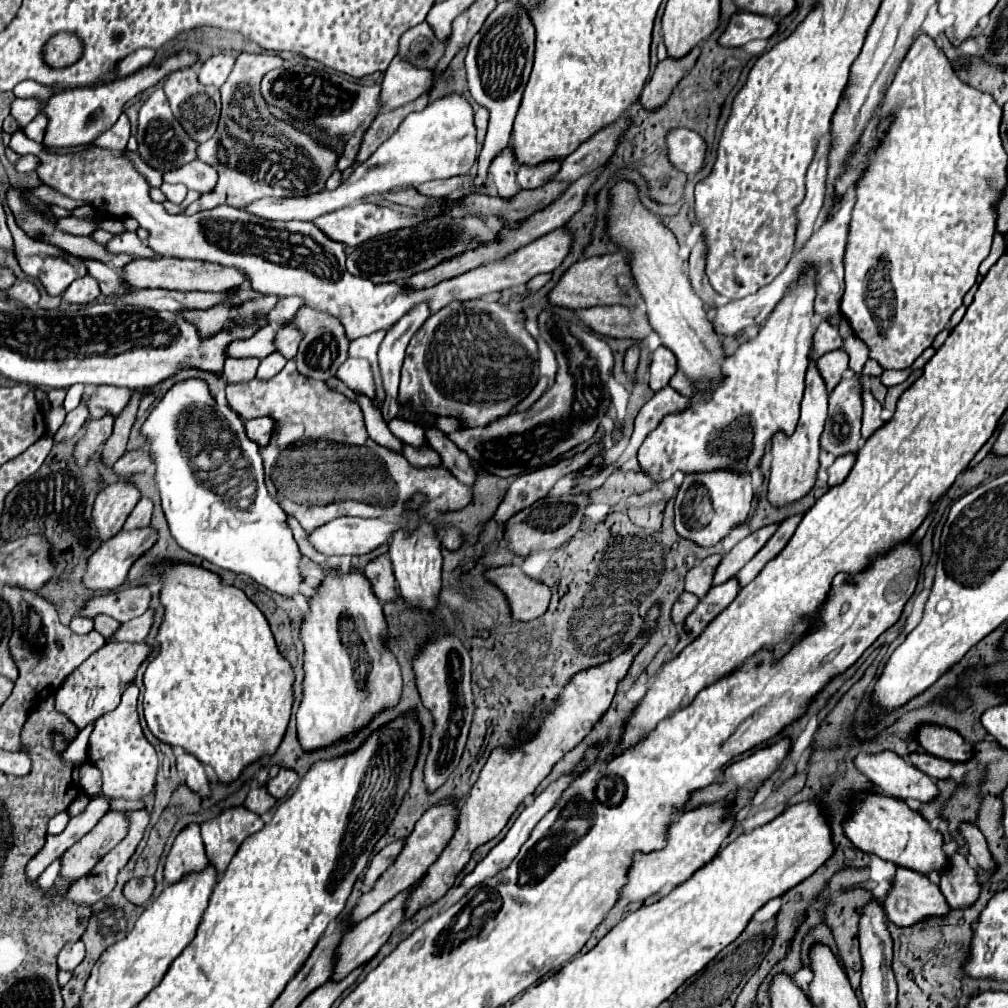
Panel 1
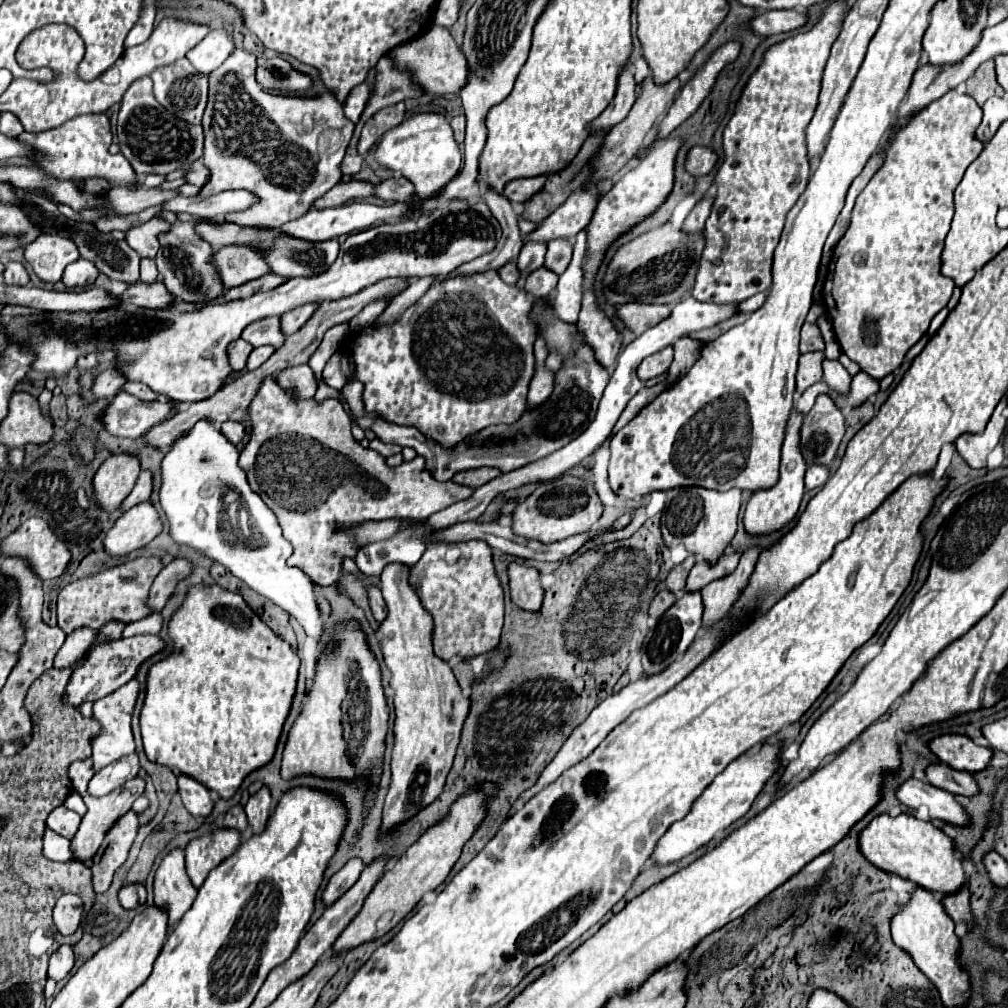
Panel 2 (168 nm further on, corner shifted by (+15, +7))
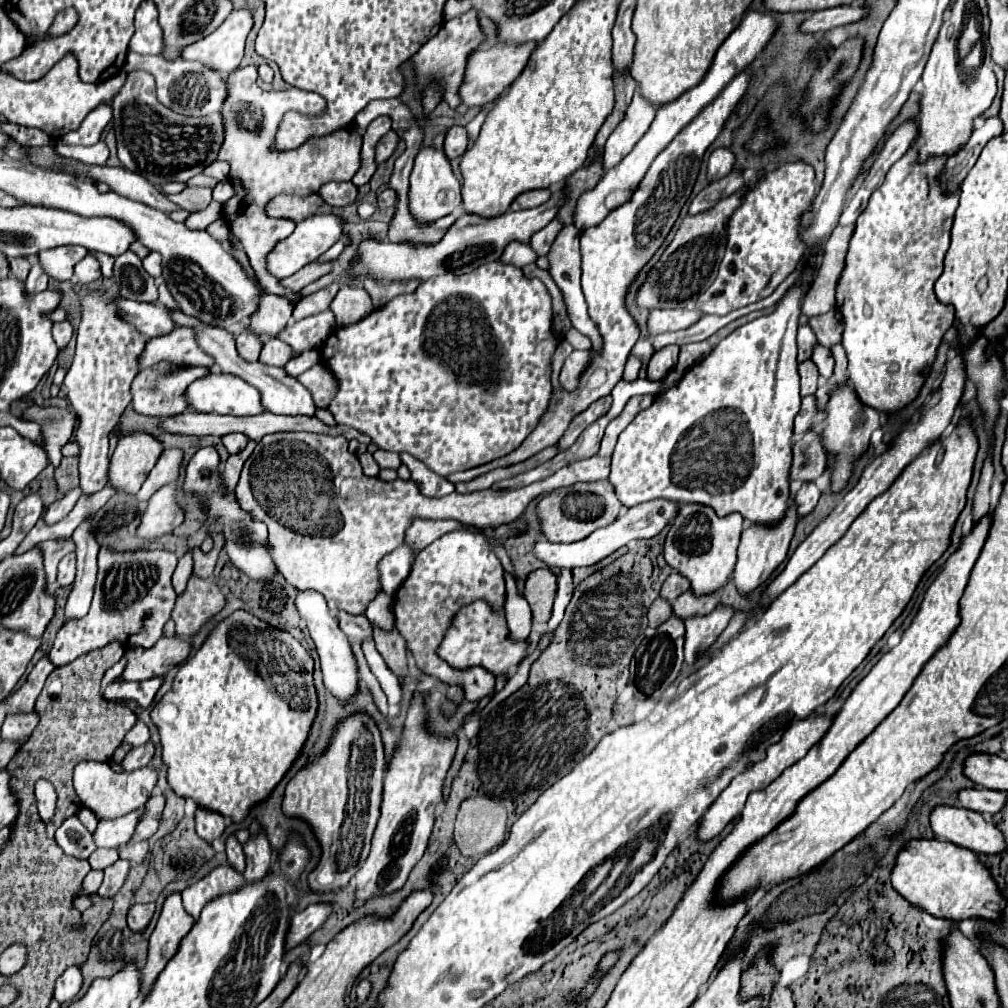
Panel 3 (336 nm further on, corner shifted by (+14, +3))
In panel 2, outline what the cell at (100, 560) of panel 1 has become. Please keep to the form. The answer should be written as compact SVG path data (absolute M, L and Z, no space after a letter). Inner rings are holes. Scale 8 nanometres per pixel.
M145 501L137 507L131 507L117 519L117 523L105 533L103 549L111 557L127 555L153 541L161 533L161 529L163 525L155 507Z

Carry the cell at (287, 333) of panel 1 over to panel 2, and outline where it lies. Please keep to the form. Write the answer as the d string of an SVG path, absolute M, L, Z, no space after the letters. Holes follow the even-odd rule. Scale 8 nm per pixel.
M307 303L307 305L301 305L301 307L281 315L281 331L283 331L283 335L289 337L291 333L295 333L313 315L315 309L317 309L317 303Z

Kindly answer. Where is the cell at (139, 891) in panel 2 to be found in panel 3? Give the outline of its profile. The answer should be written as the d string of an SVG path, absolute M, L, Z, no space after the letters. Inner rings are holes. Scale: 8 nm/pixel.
M154 903L134 905L130 909L130 915L128 915L128 927L130 927L130 931L144 931L148 927L154 911L156 911L156 905Z

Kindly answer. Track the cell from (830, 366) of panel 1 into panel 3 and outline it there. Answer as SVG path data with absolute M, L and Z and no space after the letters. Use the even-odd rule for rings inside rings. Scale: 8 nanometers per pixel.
M804 361L798 365L800 373L800 395L814 395L816 393L816 383L818 383L818 369L814 367L812 361Z

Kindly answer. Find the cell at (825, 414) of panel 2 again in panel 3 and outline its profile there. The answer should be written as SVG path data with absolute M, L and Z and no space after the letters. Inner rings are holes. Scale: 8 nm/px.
M816 431L804 433L794 445L794 461L790 479L794 481L816 481L826 469L826 451L822 451L822 439Z

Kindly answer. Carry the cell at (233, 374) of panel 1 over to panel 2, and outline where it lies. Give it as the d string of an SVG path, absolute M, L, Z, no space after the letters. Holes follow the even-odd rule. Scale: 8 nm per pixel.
M237 339L233 341L229 347L227 347L227 355L229 355L229 365L233 371L241 371L245 369L245 363L247 363L247 357L249 353L253 351L253 347L249 343L245 343L243 339Z

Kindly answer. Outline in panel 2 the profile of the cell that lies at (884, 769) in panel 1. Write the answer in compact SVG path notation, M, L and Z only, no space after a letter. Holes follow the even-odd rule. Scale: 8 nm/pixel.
M915 777L905 779L895 789L895 797L911 809L919 809L921 805L925 805L933 819L941 819L953 825L967 825L967 815L963 807L953 799L949 791L945 789L941 791L921 779L915 779Z

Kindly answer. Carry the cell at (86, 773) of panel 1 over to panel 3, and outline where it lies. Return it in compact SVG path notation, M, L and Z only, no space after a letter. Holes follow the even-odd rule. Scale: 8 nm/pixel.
M82 761L74 769L76 793L78 793L80 801L96 813L98 819L118 817L118 815L124 815L124 813L144 807L152 795L152 789L156 787L156 781L158 781L158 771L150 765L134 769L130 773L120 773L120 775L110 771L108 763L98 763L98 761Z

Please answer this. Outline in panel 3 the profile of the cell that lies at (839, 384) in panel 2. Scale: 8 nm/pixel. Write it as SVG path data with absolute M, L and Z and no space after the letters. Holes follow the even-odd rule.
M818 343L818 345L814 345L814 351L812 351L810 359L814 361L814 365L818 367L818 371L820 371L822 377L828 379L832 375L832 371L834 371L834 357L832 357L830 349L826 349L826 347L822 347Z

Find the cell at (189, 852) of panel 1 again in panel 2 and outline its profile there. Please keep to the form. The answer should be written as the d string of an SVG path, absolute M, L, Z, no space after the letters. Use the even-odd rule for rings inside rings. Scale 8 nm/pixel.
M181 847L171 849L159 869L155 871L153 879L155 903L165 905L169 911L169 927L173 929L175 923L183 917L183 913L191 907L197 897L197 889L193 887L187 871L185 871L185 851Z

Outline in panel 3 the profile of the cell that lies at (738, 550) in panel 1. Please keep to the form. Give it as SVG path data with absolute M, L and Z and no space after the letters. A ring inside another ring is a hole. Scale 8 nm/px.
M686 591L672 603L672 615L686 621L690 617L702 617L702 615L712 613L716 609L716 605L718 605L716 595L706 595L702 599L694 599L694 595L690 595L690 591Z

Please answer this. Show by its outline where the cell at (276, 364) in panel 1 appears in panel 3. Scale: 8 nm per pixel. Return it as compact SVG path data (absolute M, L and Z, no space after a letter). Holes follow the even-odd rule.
M272 337L264 343L262 353L260 353L260 361L266 365L276 365L276 367L284 367L290 359L292 359L294 351L288 343Z

